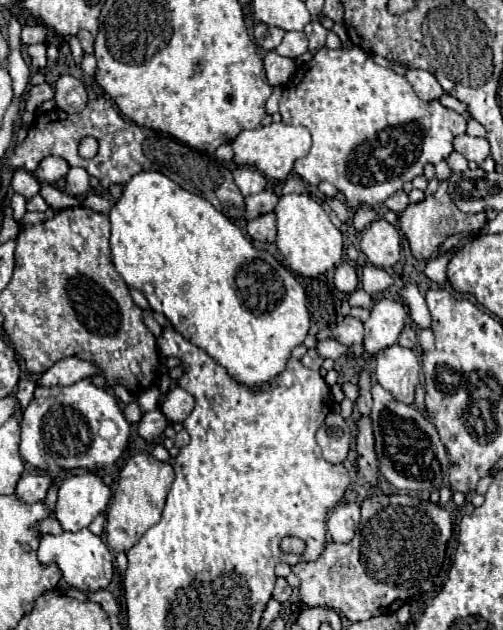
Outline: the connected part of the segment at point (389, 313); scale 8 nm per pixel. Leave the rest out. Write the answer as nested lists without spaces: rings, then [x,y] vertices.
[[[388,298],[378,300],[372,308],[370,318],[364,322],[366,334],[362,344],[364,352],[360,358],[372,360],[384,348],[396,344],[398,334],[404,328],[404,318],[406,318],[406,308],[400,300],[388,300]]]

